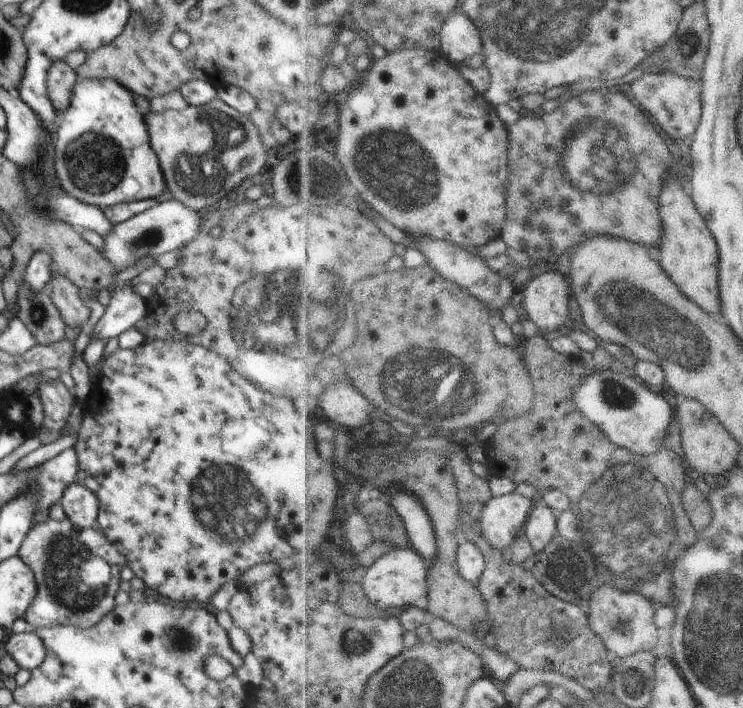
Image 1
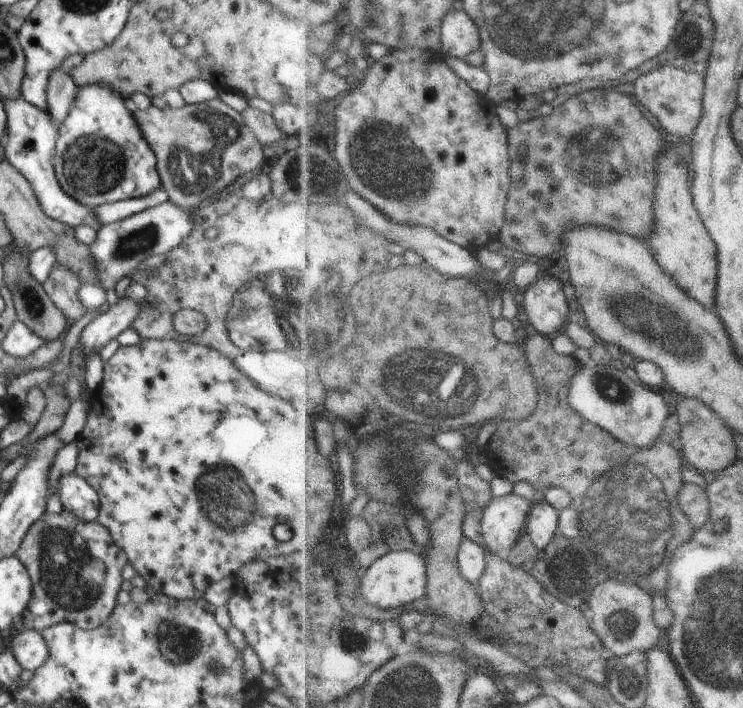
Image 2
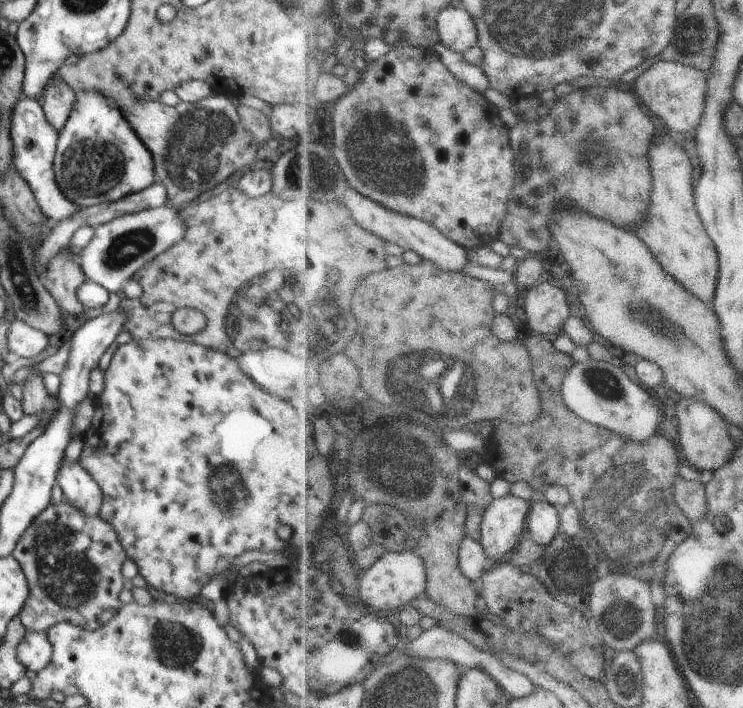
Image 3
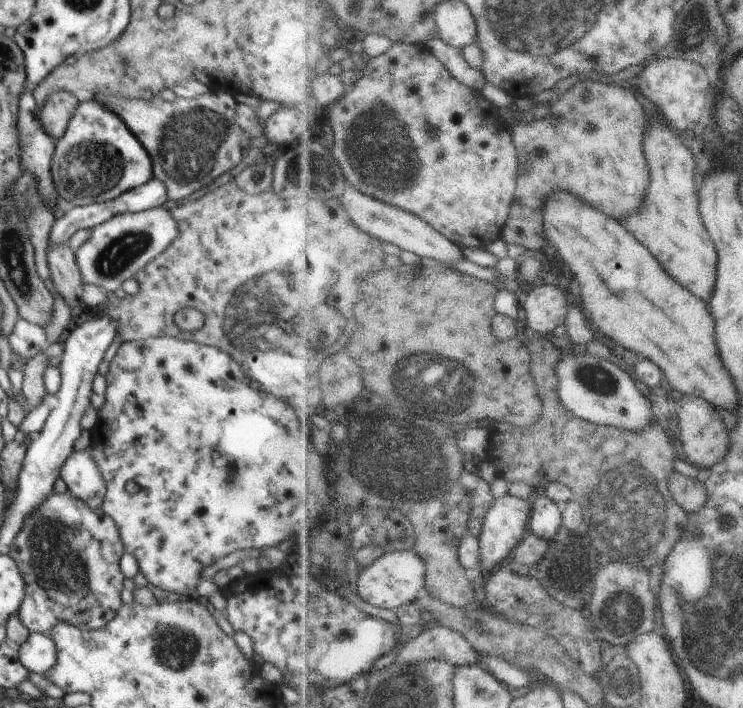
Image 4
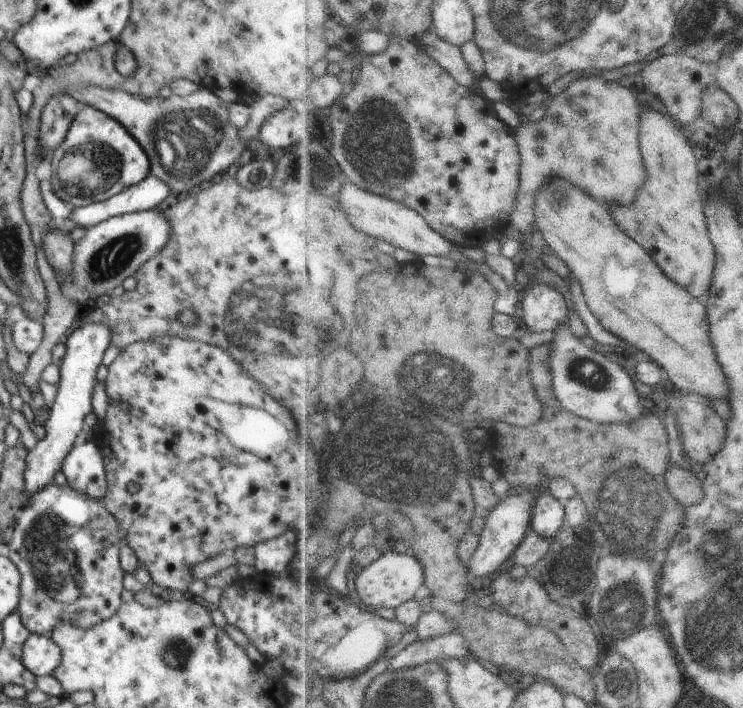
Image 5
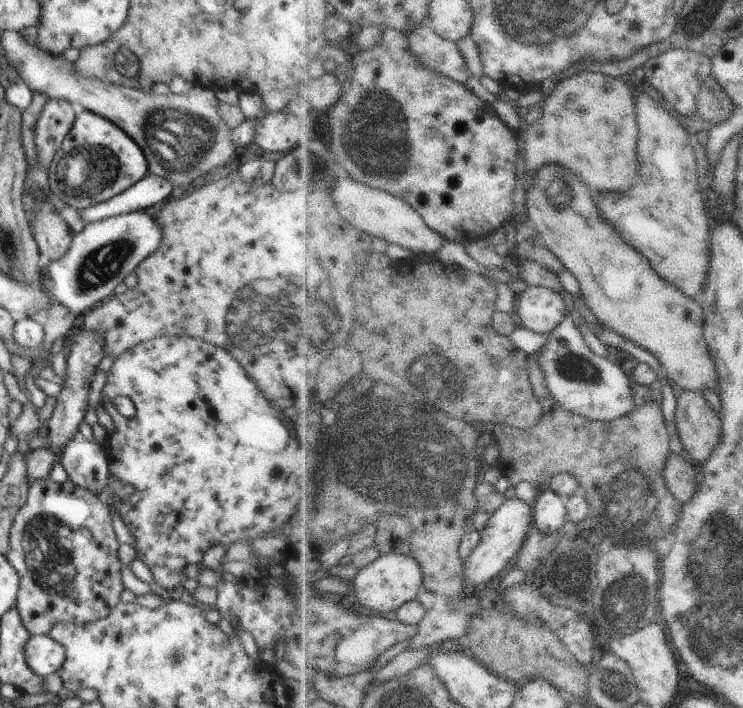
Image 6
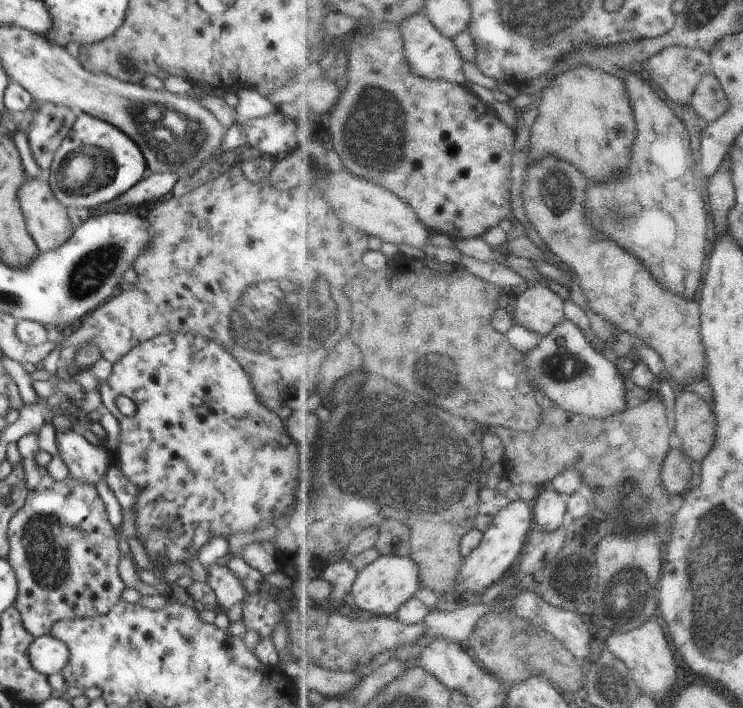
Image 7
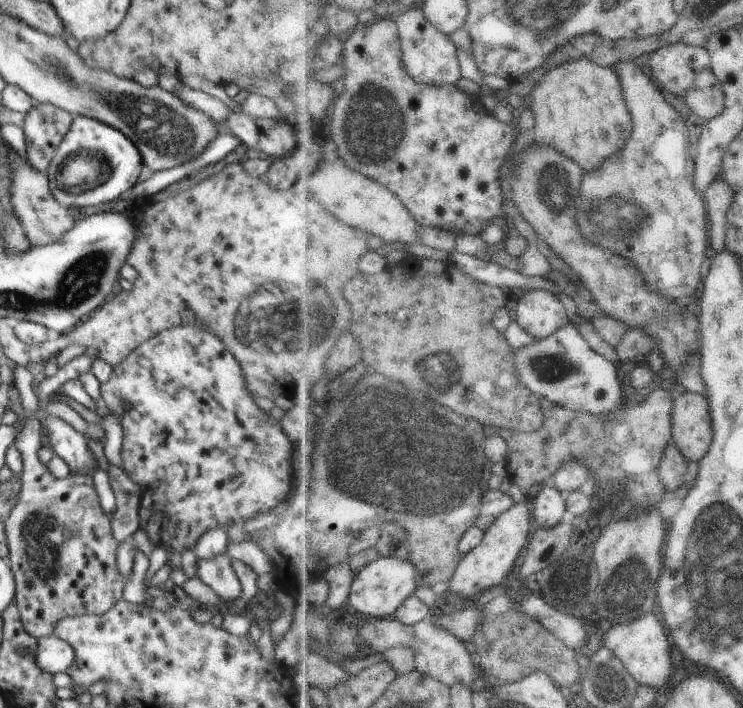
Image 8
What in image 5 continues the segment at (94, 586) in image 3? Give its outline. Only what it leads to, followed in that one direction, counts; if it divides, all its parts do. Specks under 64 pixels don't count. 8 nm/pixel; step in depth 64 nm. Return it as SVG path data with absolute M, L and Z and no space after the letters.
M52 483L27 500L15 517L4 552L21 574L17 611L30 633L50 634L62 621L71 621L84 629L100 624L118 612L123 603L121 594L124 589L124 572L119 560L124 541L120 534L118 523L106 510L104 501L92 500L70 485L56 486Z

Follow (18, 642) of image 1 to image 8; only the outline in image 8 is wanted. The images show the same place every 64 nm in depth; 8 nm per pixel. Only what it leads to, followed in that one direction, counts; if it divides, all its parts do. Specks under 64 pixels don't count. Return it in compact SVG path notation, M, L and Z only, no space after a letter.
M56 635L40 637L36 642L36 666L55 675L65 672L74 662L74 648Z

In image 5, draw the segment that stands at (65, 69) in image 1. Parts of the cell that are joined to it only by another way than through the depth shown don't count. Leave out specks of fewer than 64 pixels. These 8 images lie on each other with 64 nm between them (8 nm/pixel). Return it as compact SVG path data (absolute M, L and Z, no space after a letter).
M67 93L50 97L41 112L37 141L42 146L44 159L51 161L54 150L64 140L80 104Z

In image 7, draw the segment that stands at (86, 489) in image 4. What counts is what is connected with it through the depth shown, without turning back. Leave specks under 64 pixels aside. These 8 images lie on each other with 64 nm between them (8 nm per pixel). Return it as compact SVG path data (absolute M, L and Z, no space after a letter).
M76 429L57 433L55 441L70 477L96 486L107 475L110 460L104 443L95 446Z

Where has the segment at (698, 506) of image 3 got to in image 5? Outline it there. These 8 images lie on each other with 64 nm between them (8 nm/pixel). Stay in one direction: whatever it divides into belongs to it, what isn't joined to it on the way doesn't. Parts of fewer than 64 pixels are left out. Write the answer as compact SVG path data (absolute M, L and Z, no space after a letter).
M672 463L665 483L669 487L669 495L676 497L687 508L698 506L706 500L704 480L697 480L695 473L680 468L678 464Z

